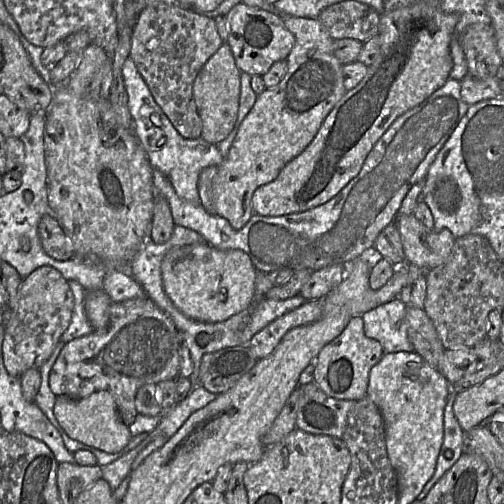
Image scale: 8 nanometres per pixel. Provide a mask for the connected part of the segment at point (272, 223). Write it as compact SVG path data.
M449 78L430 97L398 117L391 124L368 154L359 174L336 196L328 202L304 212L275 217L253 214L243 228L235 230L225 218L207 212L201 202L194 203L181 199L168 178L158 170L153 170L153 206L155 197L164 197L169 205L175 226L196 231L205 242L215 248L245 252L257 272L268 274L286 268L294 271L307 269L314 272L336 264L348 266L367 249L373 247L378 235L386 226L394 223L406 195L414 185L424 181L430 165L469 107L470 105L461 98L461 82Z

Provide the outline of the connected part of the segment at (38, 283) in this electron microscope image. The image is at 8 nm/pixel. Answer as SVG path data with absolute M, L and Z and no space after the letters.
M53 267L34 270L23 279L17 310L5 327L4 365L9 375L21 377L31 368L40 369L49 359L67 329L73 309L73 294L68 281Z

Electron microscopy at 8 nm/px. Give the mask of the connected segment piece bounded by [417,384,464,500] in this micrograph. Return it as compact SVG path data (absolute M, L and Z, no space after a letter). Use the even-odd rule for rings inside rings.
M449 384L449 394L443 419L443 443L437 458L435 472L418 495L417 500L422 500L428 495L434 485L448 470L451 469L463 453L464 431L461 428L453 410L456 394L456 391L450 390Z

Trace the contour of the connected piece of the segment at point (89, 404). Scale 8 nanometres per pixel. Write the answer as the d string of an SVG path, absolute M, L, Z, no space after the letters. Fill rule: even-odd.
M105 390L94 392L83 399L57 396L54 415L70 438L107 453L119 452L132 437L128 426L119 416L114 397Z

